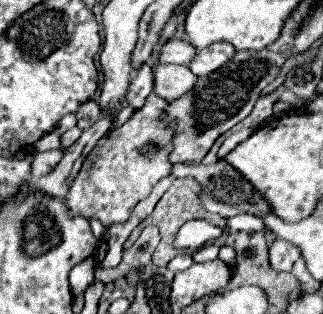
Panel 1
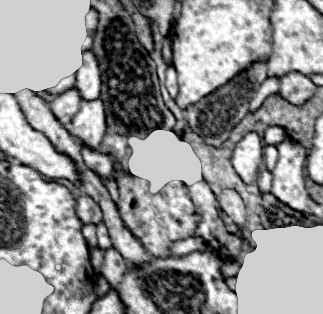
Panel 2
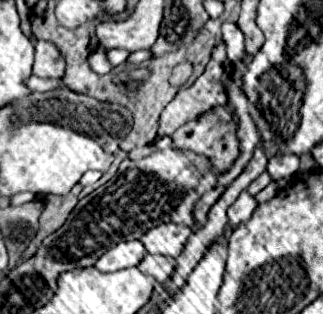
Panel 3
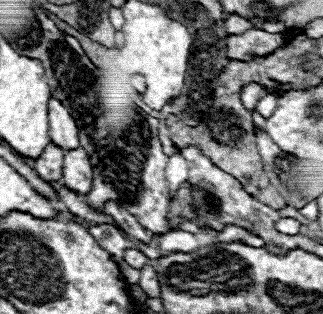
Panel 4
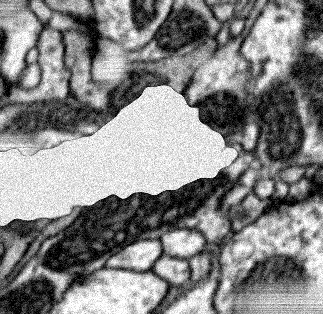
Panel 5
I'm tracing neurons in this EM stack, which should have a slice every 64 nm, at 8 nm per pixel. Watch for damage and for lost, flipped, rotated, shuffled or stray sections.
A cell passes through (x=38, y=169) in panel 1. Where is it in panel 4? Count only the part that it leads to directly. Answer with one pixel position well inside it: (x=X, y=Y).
(x=147, y=283)

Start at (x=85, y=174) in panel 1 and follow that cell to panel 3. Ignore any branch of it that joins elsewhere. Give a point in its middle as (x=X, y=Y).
(x=214, y=135)

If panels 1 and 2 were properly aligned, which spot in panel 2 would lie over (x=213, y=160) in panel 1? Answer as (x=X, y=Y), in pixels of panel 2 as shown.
(x=185, y=111)

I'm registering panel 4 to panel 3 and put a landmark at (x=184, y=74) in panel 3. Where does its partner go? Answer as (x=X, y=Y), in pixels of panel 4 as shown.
(x=245, y=178)

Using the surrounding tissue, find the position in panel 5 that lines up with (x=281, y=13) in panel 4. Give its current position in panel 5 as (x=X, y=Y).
(x=19, y=35)

